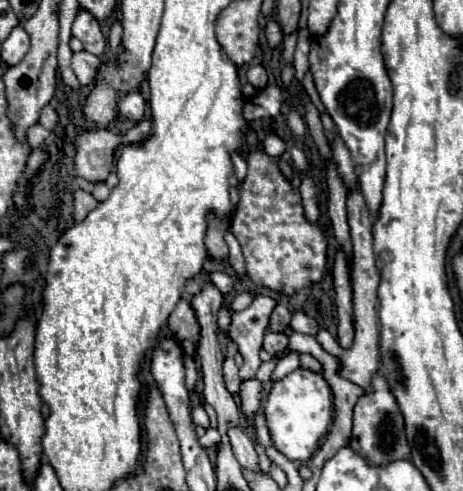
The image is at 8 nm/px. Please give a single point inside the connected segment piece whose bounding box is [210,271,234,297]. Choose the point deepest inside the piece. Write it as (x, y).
(221, 280)

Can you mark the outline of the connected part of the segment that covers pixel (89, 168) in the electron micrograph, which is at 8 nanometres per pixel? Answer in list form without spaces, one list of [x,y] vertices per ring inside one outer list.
[[[90,129],[80,133],[76,139],[74,155],[76,175],[84,177],[90,183],[106,181],[120,143],[120,135],[110,133],[108,129]]]

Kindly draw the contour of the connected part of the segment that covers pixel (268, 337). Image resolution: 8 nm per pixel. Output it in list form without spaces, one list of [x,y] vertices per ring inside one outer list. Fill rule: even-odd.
[[[266,327],[266,331],[264,331],[264,345],[262,345],[262,347],[264,347],[270,355],[286,349],[286,345],[288,345],[288,337],[286,337],[284,333],[274,333],[274,331],[270,331],[270,329]]]

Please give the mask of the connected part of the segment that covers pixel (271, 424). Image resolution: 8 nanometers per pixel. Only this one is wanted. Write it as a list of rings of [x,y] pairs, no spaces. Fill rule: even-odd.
[[[300,367],[272,385],[264,405],[264,415],[276,449],[290,461],[304,463],[318,451],[328,433],[332,419],[332,389],[322,375]]]

